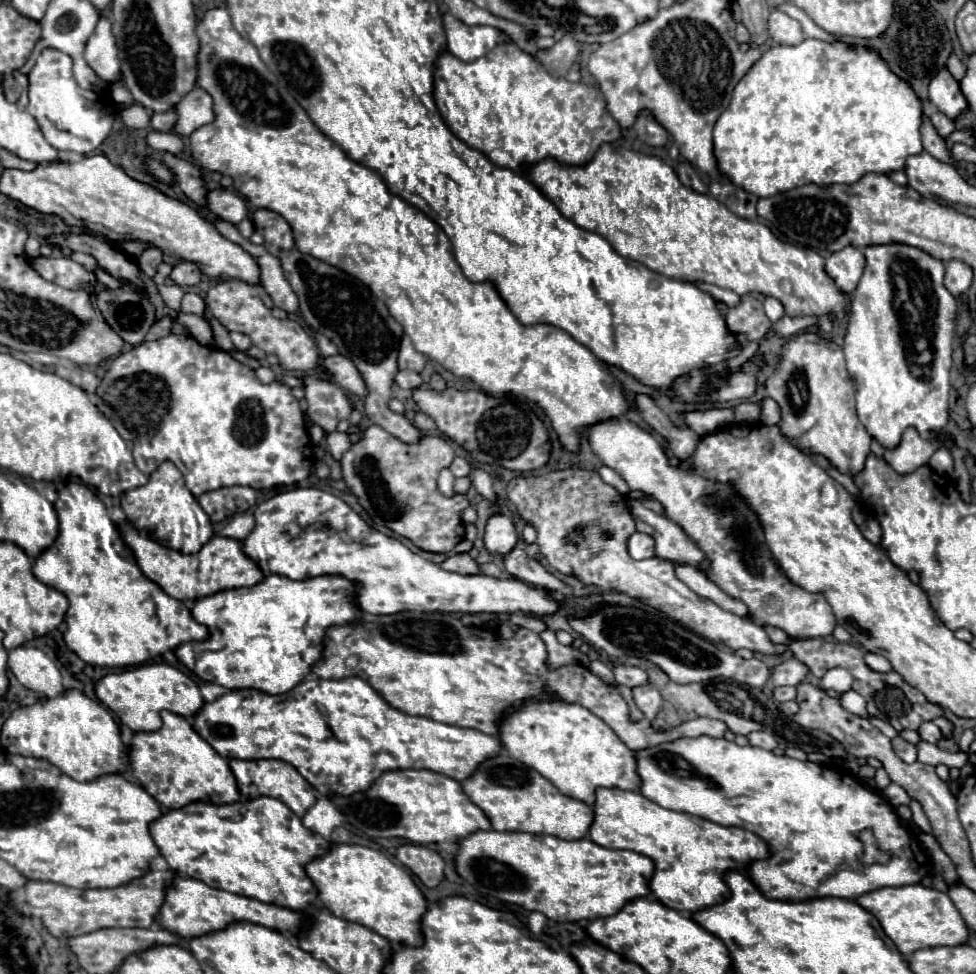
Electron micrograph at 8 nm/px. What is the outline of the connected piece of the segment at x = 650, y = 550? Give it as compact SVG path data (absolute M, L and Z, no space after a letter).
M633 532L627 540L627 550L629 556L633 560L643 560L643 558L651 558L655 556L655 542L651 540L651 536L641 534L641 532Z

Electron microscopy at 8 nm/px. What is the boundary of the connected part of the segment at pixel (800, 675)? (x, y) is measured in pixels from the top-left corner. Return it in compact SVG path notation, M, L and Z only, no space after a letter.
M791 656L773 668L771 680L775 686L797 686L805 680L807 674L809 668L803 662L799 662L795 656Z

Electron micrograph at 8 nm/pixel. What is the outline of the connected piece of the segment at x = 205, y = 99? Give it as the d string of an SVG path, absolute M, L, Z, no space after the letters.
M193 88L179 104L177 104L179 120L175 124L175 132L181 136L189 136L197 128L211 124L215 120L213 98L203 88Z

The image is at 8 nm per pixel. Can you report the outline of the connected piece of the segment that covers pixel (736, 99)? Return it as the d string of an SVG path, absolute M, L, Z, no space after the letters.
M813 38L797 46L773 46L739 80L729 106L715 122L717 168L735 186L759 198L805 184L855 184L869 172L891 174L901 170L907 156L921 152L921 114L921 100L913 88L895 76L871 48L855 48L845 42L829 44Z

